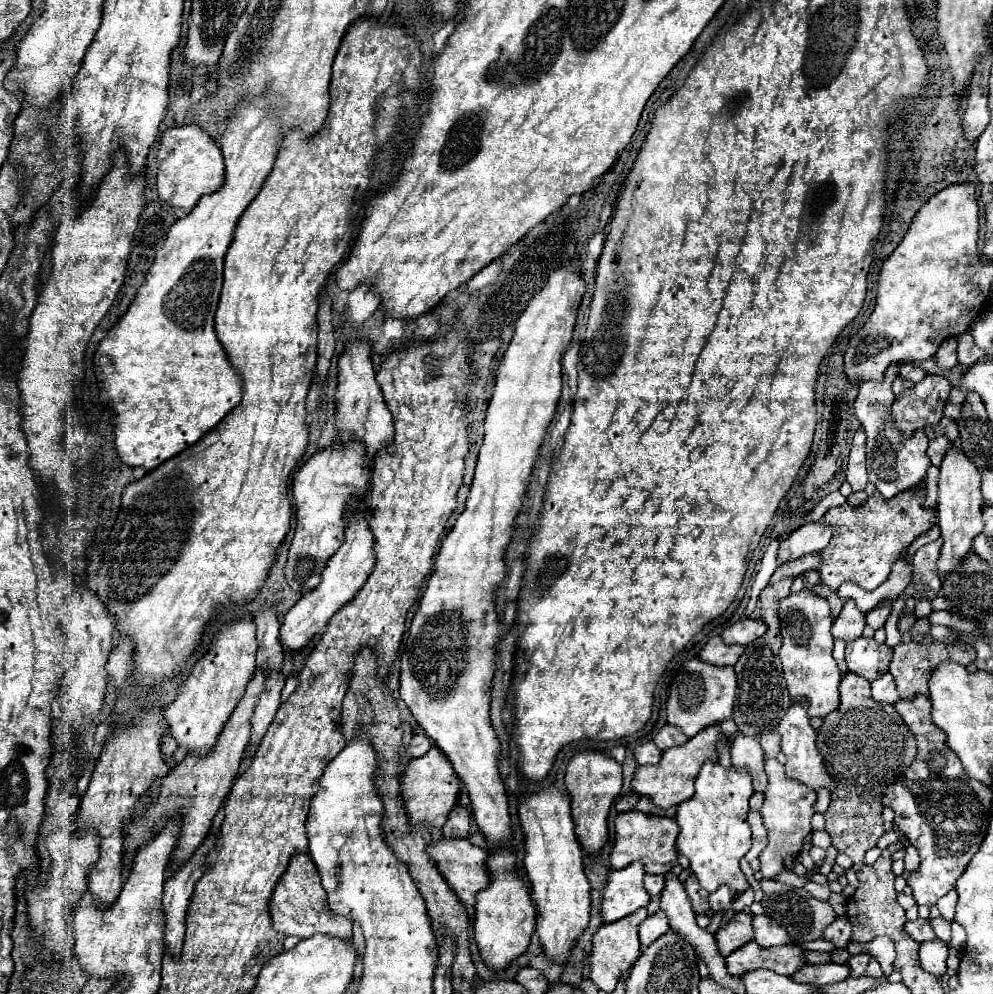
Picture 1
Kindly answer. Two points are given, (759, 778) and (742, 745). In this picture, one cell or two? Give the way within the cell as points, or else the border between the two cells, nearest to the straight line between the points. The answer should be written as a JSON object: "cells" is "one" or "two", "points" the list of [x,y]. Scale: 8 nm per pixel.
{"cells":"one","points":[[753,762]]}

